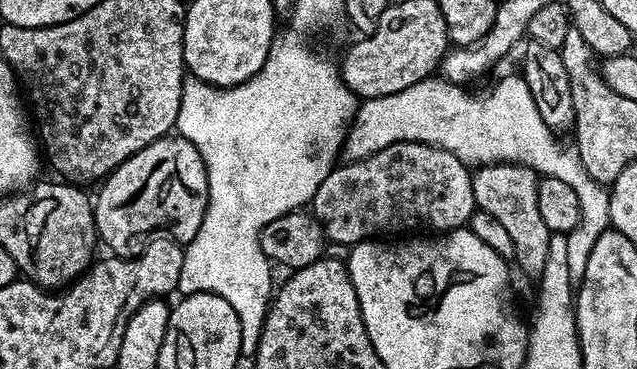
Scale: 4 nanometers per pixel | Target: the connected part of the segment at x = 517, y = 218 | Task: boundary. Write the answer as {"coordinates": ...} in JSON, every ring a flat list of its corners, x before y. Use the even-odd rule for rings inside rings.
{"coordinates":[[498,162,479,167,473,173,472,187,477,207,495,216,506,227,510,240,514,240,515,265,520,265,521,272,529,274,532,280,539,279,542,268,546,268,546,252,550,252,552,231,546,228,542,212,538,212,540,178,536,171,515,162]]}

